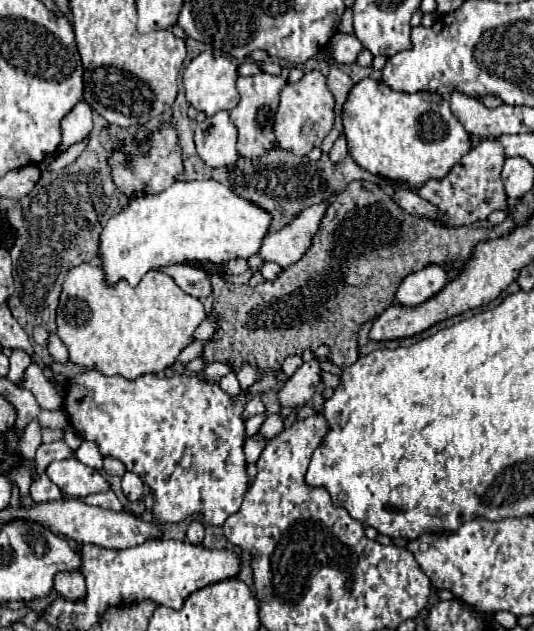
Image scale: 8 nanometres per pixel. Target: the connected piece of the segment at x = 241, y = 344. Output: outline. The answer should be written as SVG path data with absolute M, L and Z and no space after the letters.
M351 182L327 208L313 246L299 262L283 268L273 282L259 286L223 282L227 294L213 302L219 324L213 342L203 350L203 358L227 362L233 370L249 362L267 372L261 382L247 390L249 394L269 392L277 384L273 372L287 356L301 356L303 350L315 350L321 344L331 348L333 364L347 368L359 358L359 326L375 320L393 304L395 290L405 276L429 264L451 262L451 258L469 260L479 242L507 236L517 226L511 216L499 226L491 226L487 220L459 228L433 224L427 218L407 214L377 184Z

